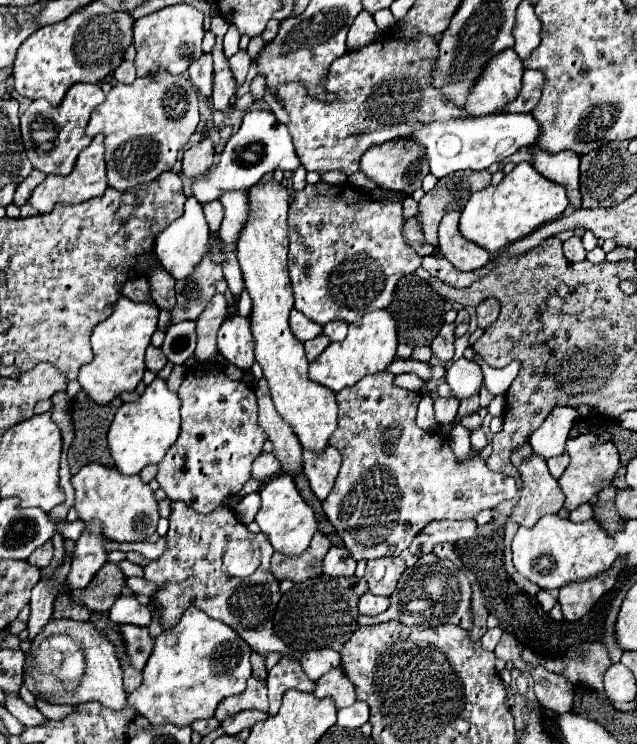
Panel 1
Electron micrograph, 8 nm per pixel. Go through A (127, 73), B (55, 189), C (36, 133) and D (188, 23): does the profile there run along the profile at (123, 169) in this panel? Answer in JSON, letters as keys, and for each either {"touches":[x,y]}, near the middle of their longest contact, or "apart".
{"A":{"touches":[128,83]},"B":{"touches":[103,155]},"C":{"touches":[89,117]},"D":{"touches":[166,71]}}

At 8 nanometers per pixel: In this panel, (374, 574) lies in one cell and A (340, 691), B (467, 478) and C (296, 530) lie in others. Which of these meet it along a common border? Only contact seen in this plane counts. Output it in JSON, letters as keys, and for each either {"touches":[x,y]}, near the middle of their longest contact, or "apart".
{"A":"apart","B":{"touches":[383,557]},"C":"apart"}

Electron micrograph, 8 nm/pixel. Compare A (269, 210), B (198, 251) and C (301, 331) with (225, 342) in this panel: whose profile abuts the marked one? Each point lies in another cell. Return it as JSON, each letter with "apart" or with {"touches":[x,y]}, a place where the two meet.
{"A":{"touches":[253,338]},"B":"apart","C":"apart"}

